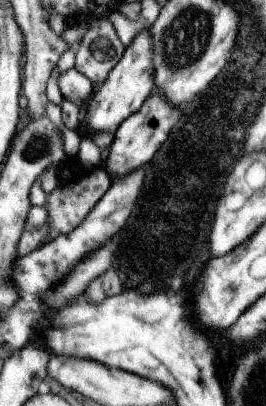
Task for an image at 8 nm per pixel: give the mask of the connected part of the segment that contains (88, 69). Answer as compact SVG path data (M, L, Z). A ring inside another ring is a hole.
M97 18L75 54L75 67L100 87L110 78L125 52L126 46L111 20Z

